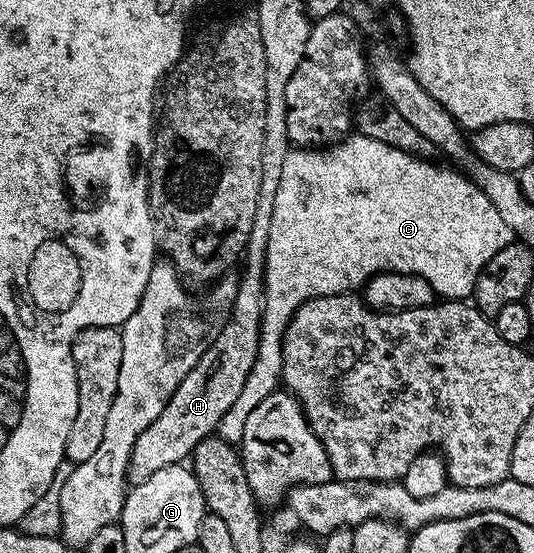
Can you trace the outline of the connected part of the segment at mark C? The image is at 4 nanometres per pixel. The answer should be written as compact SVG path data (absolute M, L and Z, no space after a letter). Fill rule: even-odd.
M356 132L332 143L328 148L290 149L287 160L283 164L283 176L279 176L279 188L275 192L275 208L271 220L271 236L267 240L265 302L261 305L261 331L259 332L257 359L243 384L243 390L239 392L239 400L235 400L235 404L231 404L227 416L223 416L221 421L219 434L226 442L230 444L240 443L243 428L247 424L247 416L251 416L251 411L262 400L267 400L267 396L271 396L274 390L278 389L281 382L281 369L283 368L281 337L285 334L287 324L304 302L319 296L335 296L336 294L356 291L358 288L364 287L370 278L388 270L423 276L423 280L427 280L427 284L431 284L434 295L440 296L442 299L465 300L472 295L477 277L481 274L481 269L487 264L487 260L491 260L491 256L495 256L495 252L499 252L499 248L507 248L507 244L514 241L511 228L507 228L503 216L499 216L499 212L495 212L495 204L491 204L491 200L487 200L487 196L483 196L483 192L474 182L468 181L464 173L452 172L453 174L448 174L443 167L433 165L437 164L423 158L416 158L414 154L405 154L399 148L391 148L379 140L371 140L367 136Z

